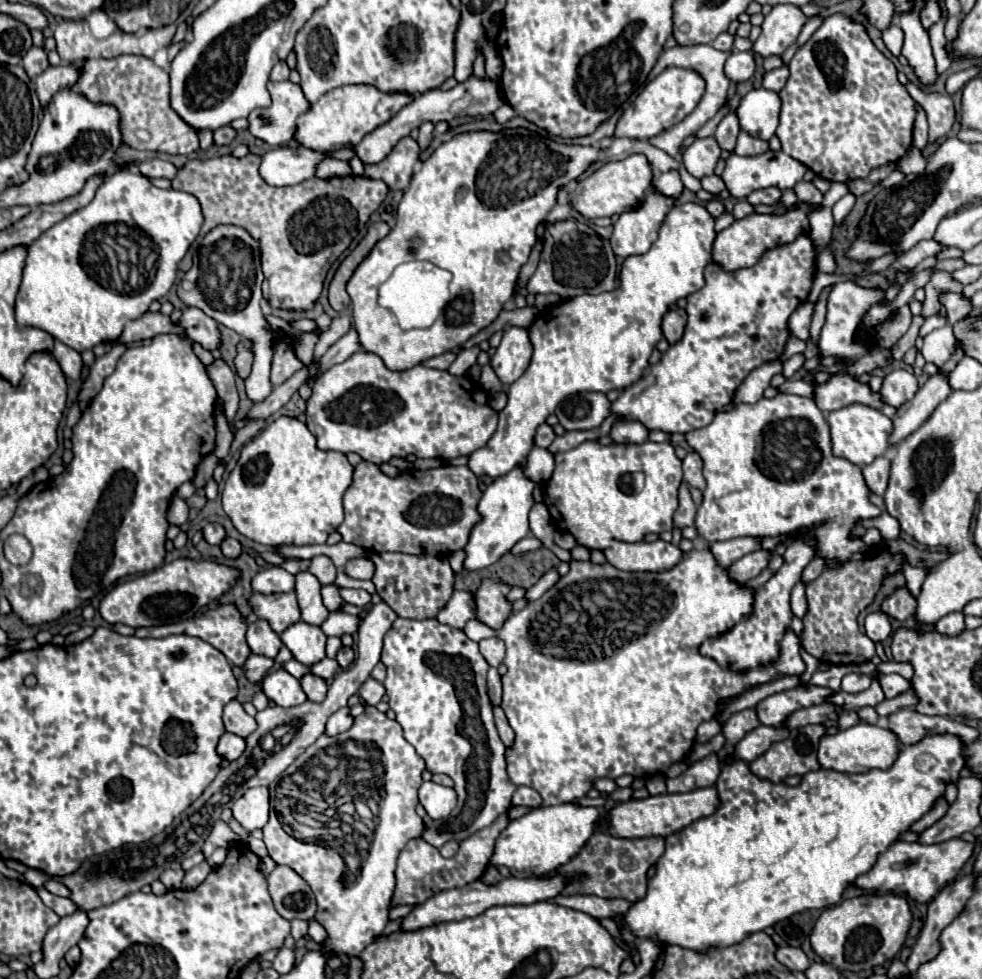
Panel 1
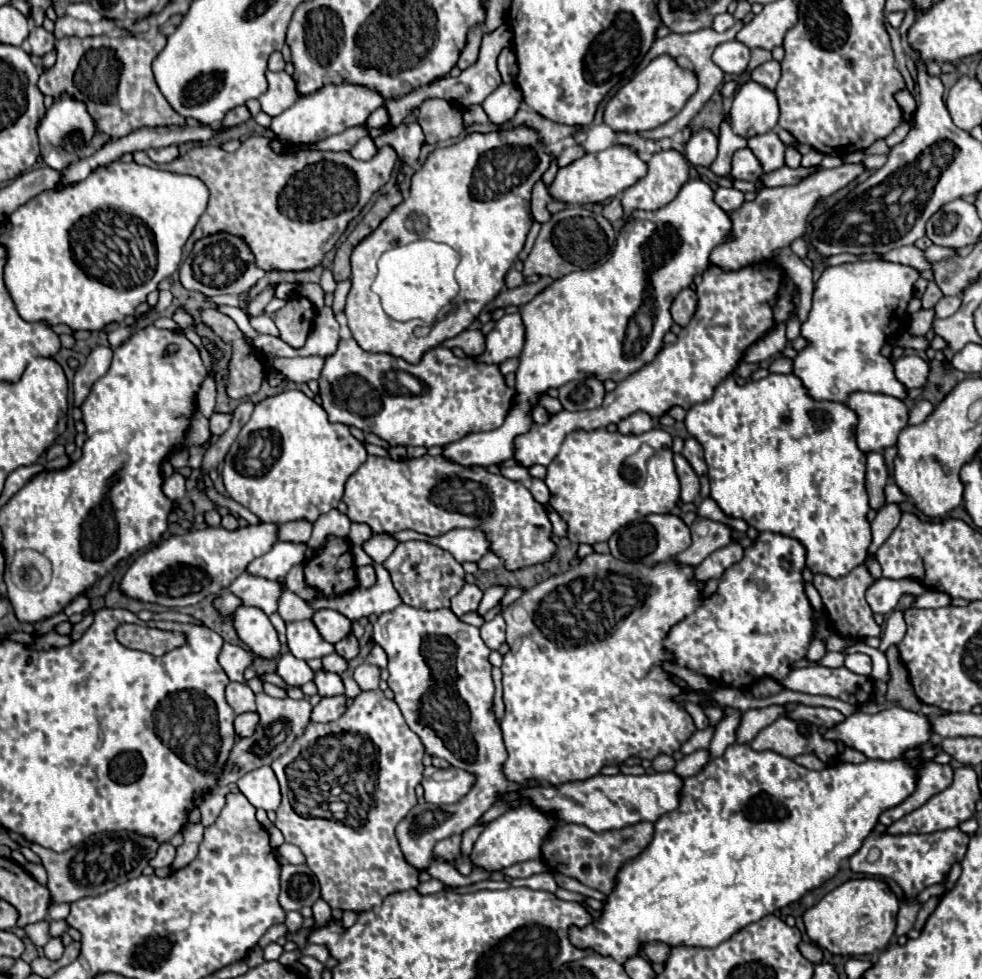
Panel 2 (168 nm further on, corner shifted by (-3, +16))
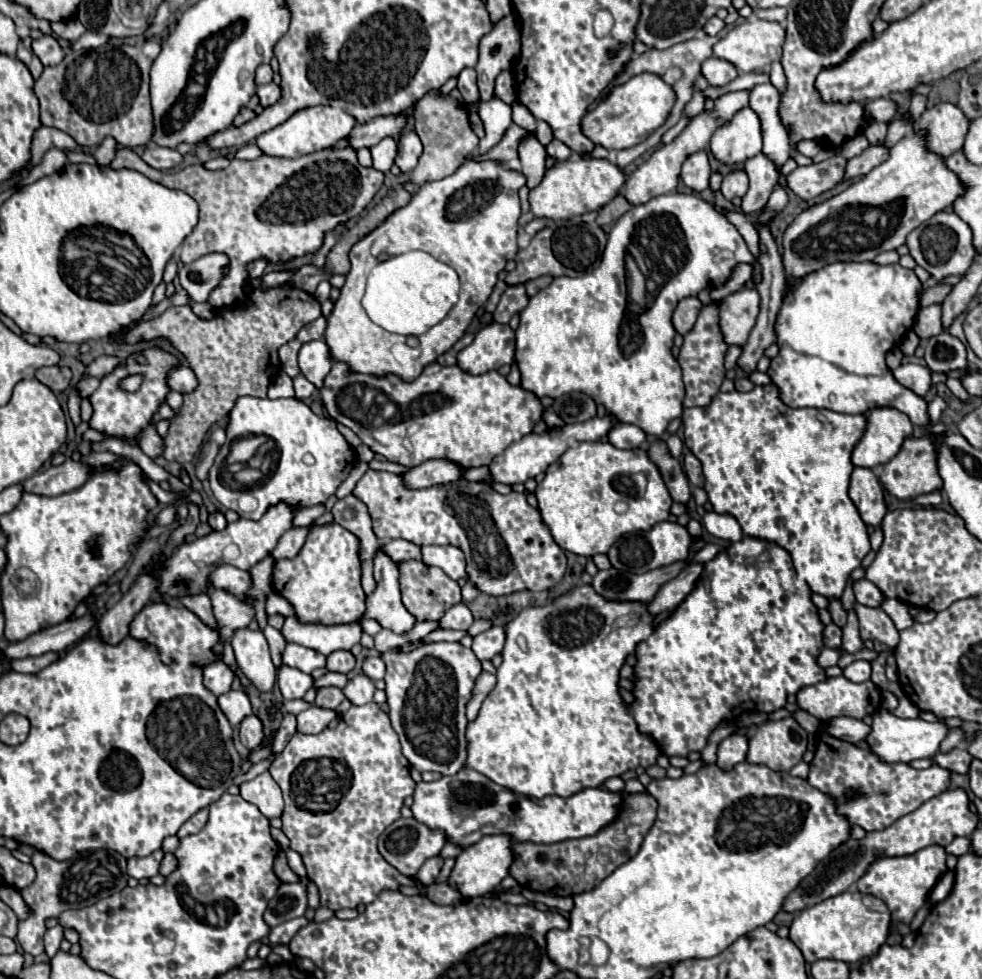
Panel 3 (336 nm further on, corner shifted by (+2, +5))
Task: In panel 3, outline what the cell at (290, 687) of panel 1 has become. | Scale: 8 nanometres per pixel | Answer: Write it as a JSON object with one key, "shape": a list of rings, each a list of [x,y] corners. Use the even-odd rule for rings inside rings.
{"shape":[[[282,665],[278,671],[278,687],[284,699],[302,699],[304,693],[312,687],[312,681],[314,679],[310,675],[286,665]]]}

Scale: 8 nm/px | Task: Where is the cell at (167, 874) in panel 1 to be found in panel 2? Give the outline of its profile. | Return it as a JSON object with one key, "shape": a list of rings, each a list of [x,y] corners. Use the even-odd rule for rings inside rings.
{"shape":[[[165,842],[165,844],[159,844],[159,852],[151,858],[149,866],[153,866],[153,868],[165,868],[165,866],[171,866],[173,858],[175,858],[175,848],[169,842]]]}

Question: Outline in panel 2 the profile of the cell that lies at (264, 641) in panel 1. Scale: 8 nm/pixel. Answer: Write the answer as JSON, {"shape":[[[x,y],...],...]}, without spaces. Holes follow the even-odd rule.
{"shape":[[[239,606],[235,610],[233,626],[241,642],[247,644],[249,650],[255,652],[259,658],[273,660],[279,656],[281,644],[277,640],[277,632],[263,610]]]}

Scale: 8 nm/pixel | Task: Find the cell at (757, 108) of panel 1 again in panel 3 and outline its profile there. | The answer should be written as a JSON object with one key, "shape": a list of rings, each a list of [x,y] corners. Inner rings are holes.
{"shape":[[[744,107],[720,125],[712,135],[710,149],[722,163],[744,163],[758,155],[762,151],[762,129],[756,111]]]}

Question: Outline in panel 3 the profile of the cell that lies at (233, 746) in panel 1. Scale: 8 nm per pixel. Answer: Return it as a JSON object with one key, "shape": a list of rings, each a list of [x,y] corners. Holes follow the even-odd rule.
{"shape":[[[250,715],[246,717],[242,723],[240,723],[240,741],[246,749],[256,749],[260,743],[262,743],[262,723],[256,715]]]}

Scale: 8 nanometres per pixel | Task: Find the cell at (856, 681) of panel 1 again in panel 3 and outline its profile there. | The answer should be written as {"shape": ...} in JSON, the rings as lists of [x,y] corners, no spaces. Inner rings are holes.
{"shape":[[[854,661],[844,669],[844,677],[852,683],[864,683],[870,679],[870,663],[868,661]]]}

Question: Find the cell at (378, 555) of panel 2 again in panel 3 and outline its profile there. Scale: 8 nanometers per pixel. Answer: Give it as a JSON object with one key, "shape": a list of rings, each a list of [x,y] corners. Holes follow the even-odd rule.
{"shape":[[[392,539],[392,541],[386,541],[382,543],[382,549],[380,549],[384,555],[388,555],[392,561],[400,563],[400,561],[406,561],[406,559],[420,559],[420,547],[414,545],[414,543],[406,543],[404,539]]]}

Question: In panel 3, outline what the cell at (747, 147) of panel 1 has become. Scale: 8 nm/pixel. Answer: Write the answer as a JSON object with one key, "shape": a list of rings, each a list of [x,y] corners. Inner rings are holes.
{"shape":[[[758,153],[750,159],[746,159],[744,169],[750,179],[750,189],[742,197],[742,211],[750,215],[768,203],[770,193],[774,191],[774,187],[780,181],[780,173],[778,173],[774,161],[768,159],[764,153]]]}

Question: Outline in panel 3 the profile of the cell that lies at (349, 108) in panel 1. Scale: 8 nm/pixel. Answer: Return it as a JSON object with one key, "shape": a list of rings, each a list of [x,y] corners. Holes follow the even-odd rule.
{"shape":[[[316,105],[316,107],[306,107],[306,109],[296,111],[282,125],[262,133],[256,139],[256,143],[266,155],[302,157],[302,155],[308,155],[308,153],[314,153],[320,149],[328,149],[328,147],[336,145],[340,139],[346,139],[354,125],[356,125],[356,119],[348,111],[336,109],[336,107],[326,107],[326,105]]]}

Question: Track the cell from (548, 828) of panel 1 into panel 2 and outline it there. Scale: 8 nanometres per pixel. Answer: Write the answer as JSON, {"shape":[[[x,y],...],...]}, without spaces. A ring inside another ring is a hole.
{"shape":[[[531,804],[511,808],[483,828],[477,842],[473,844],[469,858],[471,858],[473,866],[483,868],[487,872],[501,872],[503,868],[509,868],[517,862],[535,860],[541,856],[541,844],[543,844],[545,836],[553,830],[553,826],[555,826],[555,818],[539,812]]]}

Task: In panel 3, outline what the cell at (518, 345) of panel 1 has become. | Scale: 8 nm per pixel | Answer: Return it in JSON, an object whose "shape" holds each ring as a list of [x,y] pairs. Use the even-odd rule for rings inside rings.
{"shape":[[[490,323],[458,353],[458,367],[470,375],[484,375],[502,365],[512,365],[514,347],[516,337],[510,325]]]}

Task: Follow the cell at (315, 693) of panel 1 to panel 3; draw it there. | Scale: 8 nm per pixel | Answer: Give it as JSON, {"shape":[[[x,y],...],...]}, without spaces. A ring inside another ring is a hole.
{"shape":[[[322,687],[316,693],[316,705],[324,709],[336,709],[344,701],[344,693],[338,687]]]}

